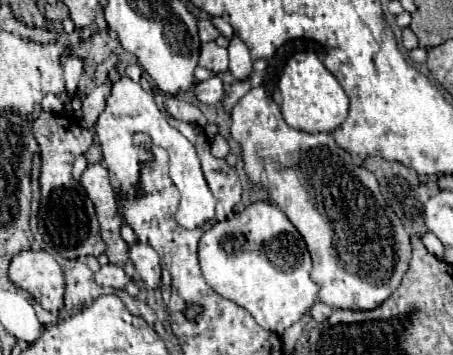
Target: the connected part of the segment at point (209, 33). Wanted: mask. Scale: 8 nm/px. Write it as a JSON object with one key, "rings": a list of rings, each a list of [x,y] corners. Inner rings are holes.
{"rings":[[[200,19],[200,21],[198,21],[198,29],[200,29],[200,39],[202,39],[202,43],[214,41],[214,39],[220,35],[218,29],[212,25],[210,19]]]}

